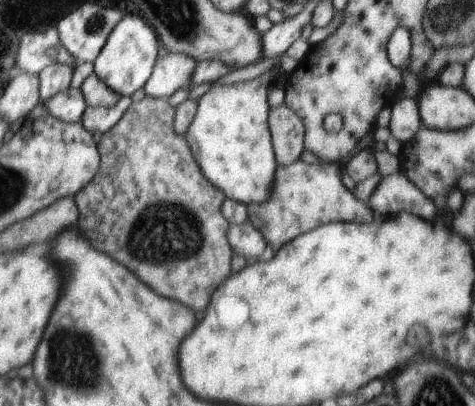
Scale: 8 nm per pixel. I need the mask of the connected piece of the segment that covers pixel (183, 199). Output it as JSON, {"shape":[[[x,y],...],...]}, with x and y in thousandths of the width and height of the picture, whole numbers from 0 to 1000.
{"shape":[[[305,236],[299,249],[291,254],[278,254],[278,266],[265,278],[265,286],[227,328],[217,333],[215,347],[208,352],[208,367],[217,379],[215,414],[208,421],[208,431],[183,463],[177,463],[158,490],[173,515],[173,539],[181,544],[168,544],[168,564],[177,569],[181,584],[189,584],[194,603],[206,608],[211,618],[223,618],[223,623],[236,623],[253,648],[269,653],[278,663],[278,672],[286,672],[299,692],[312,692],[312,702],[320,702],[320,712],[328,712],[328,722],[345,722],[345,732],[362,732],[375,741],[375,722],[379,722],[379,746],[396,751],[400,761],[413,761],[413,766],[429,766],[438,741],[442,741],[442,727],[451,722],[451,712],[472,692],[486,682],[486,638],[491,631],[488,613],[480,603],[480,589],[476,589],[476,574],[482,564],[482,549],[472,539],[467,520],[467,500],[478,488],[467,470],[455,466],[436,436],[429,436],[425,419],[417,411],[408,382],[404,382],[402,362],[394,347],[392,330],[375,330],[366,320],[366,298],[371,286],[371,266],[362,264],[349,244],[316,241]]]}

